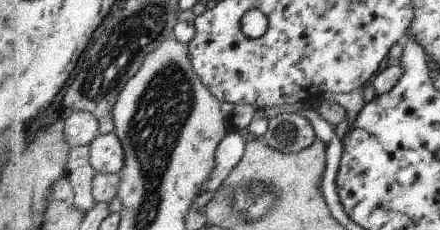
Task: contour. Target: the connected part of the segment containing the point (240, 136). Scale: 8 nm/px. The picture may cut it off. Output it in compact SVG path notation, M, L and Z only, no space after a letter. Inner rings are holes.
M233 129L224 138L218 153L216 153L216 167L210 179L200 189L200 194L216 191L222 186L224 180L240 165L246 155L247 145L251 137L245 131Z

